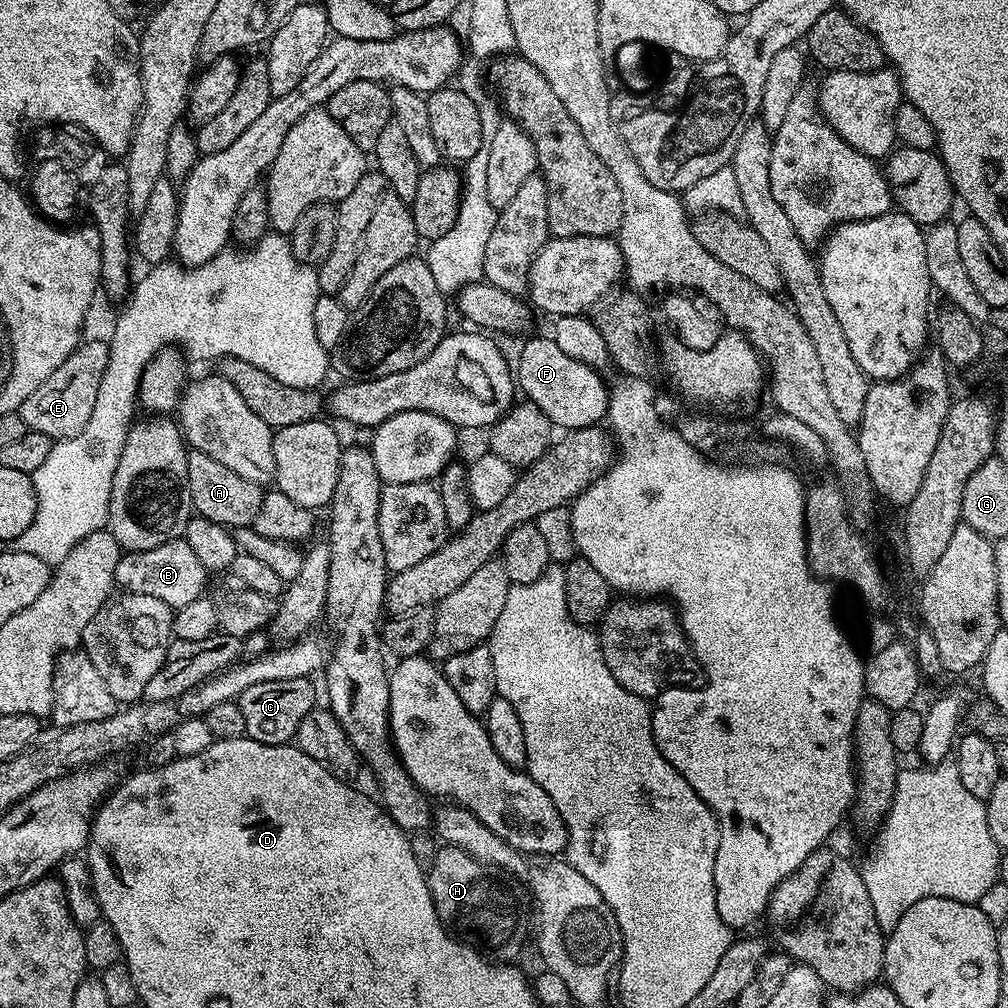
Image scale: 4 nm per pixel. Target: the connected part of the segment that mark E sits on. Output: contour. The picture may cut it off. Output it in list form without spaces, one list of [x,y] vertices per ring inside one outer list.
[[[102,339],[81,343],[74,349],[70,358],[26,398],[18,409],[27,431],[46,434],[52,441],[74,438],[86,430],[86,422],[90,422],[90,414],[94,410],[94,398],[98,398],[98,386],[102,386],[102,374],[106,374],[108,361],[108,345]]]

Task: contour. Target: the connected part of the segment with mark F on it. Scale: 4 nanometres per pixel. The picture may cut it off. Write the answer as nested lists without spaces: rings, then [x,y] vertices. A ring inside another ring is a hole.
[[[555,339],[528,340],[520,348],[520,361],[514,364],[514,379],[519,391],[540,407],[542,414],[560,430],[575,430],[599,425],[608,415],[609,385],[599,371],[558,350]]]

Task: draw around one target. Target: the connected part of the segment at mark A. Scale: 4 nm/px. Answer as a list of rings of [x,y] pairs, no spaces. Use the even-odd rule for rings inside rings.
[[[195,450],[188,453],[186,478],[190,482],[190,498],[195,515],[204,516],[210,522],[222,524],[229,530],[246,528],[254,522],[254,518],[258,514],[258,506],[262,506],[265,494],[265,489],[261,485],[246,482],[246,478],[234,474],[234,470],[226,470],[226,466],[222,466],[222,462],[214,462],[214,458],[210,458],[210,454],[202,454]]]

